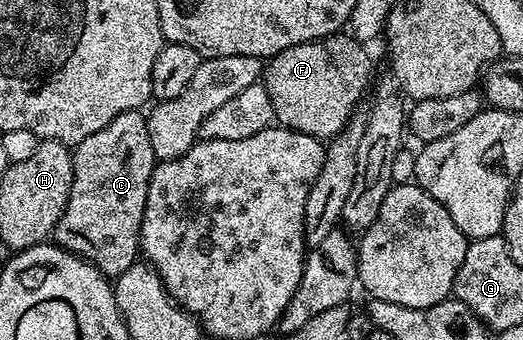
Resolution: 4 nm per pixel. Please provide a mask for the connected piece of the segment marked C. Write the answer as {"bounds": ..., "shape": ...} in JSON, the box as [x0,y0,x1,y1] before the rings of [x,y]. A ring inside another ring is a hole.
{"bounds":[52,109,158,279],"shape":[[[132,109],[123,111],[123,115],[115,115],[103,131],[95,131],[95,135],[87,135],[72,150],[73,182],[71,195],[67,199],[67,207],[53,229],[52,240],[61,248],[90,261],[100,273],[110,279],[116,279],[127,271],[127,267],[138,264],[141,253],[141,224],[143,211],[147,207],[147,191],[149,180],[153,174],[153,166],[158,164],[157,157],[151,151],[151,139],[147,136],[146,114]]]}

